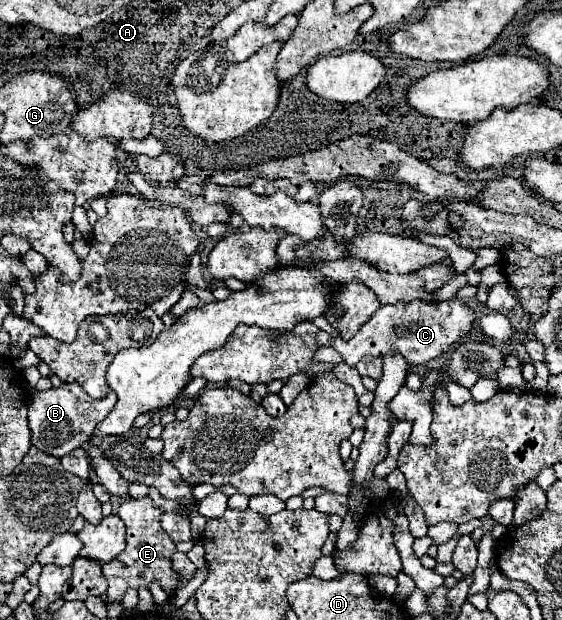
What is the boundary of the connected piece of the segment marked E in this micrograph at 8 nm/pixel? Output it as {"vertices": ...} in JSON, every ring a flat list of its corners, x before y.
{"vertices":[[148,496,128,498,118,508,118,516,126,524,128,544,126,544,126,550,118,558,114,558,102,566,102,574,108,580,108,592,106,592,108,604,120,600,122,594,126,592,126,588,136,588,136,590,140,586,148,588,150,582,154,582,154,580,158,580,164,590,166,590,166,586,174,586,174,570,170,566,170,558,176,552,176,546,174,546,172,538,162,530,160,514,162,514,162,510,156,508]]}

